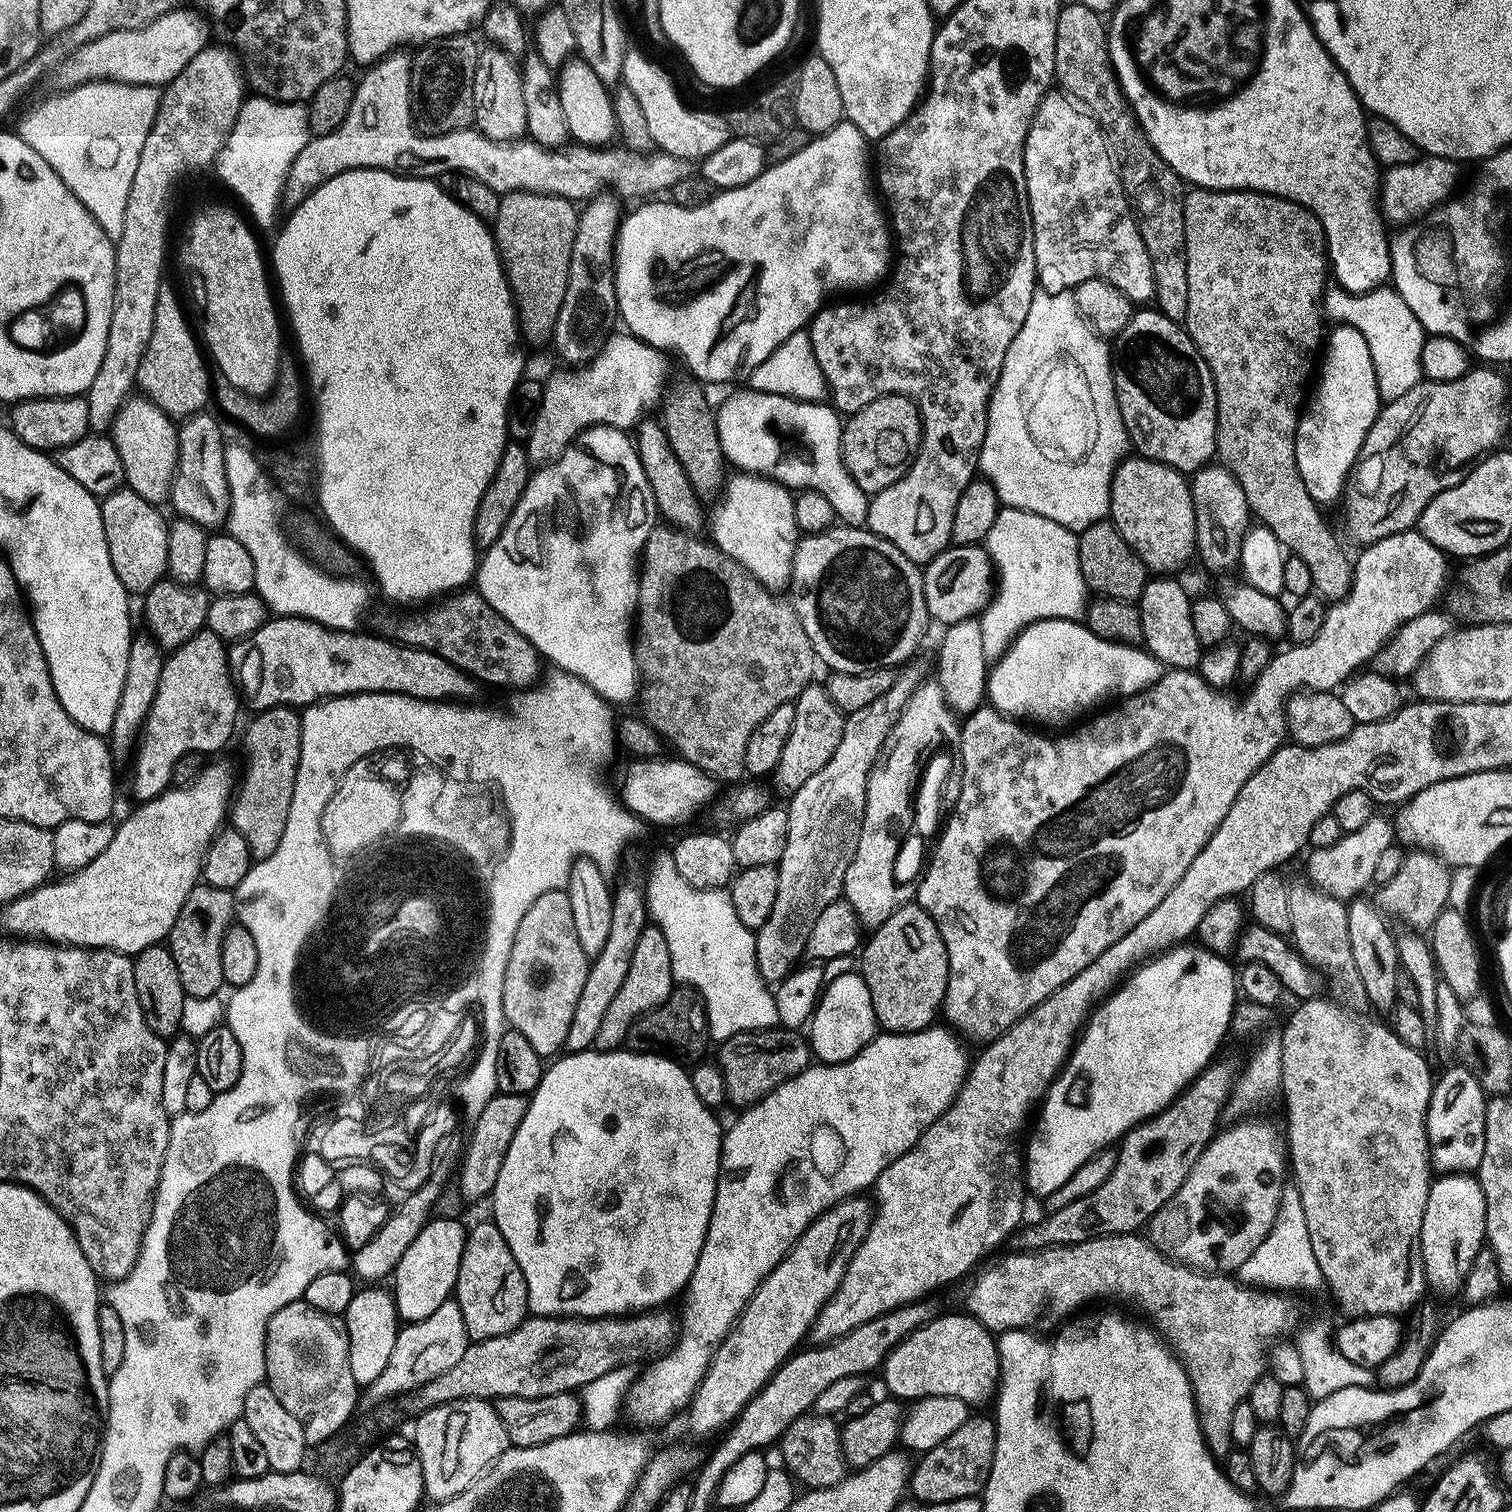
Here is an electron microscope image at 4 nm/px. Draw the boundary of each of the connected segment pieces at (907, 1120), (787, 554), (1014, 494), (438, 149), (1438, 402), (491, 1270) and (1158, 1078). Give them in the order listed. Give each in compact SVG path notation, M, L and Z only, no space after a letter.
M933 1026L923 1028L921 1032L884 1032L873 1036L872 1041L860 1051L854 1058L843 1060L840 1064L826 1064L823 1062L813 1063L806 1070L802 1070L794 1078L782 1082L770 1094L766 1094L756 1104L749 1104L743 1109L744 1112L732 1125L727 1125L722 1136L720 1146L720 1176L716 1180L716 1193L714 1194L714 1206L710 1214L708 1229L702 1242L702 1250L698 1254L698 1262L692 1271L692 1277L688 1279L688 1287L683 1289L682 1301L684 1309L678 1312L678 1335L675 1344L662 1356L655 1357L647 1365L644 1377L633 1379L632 1387L626 1397L626 1412L632 1415L636 1424L660 1424L668 1420L676 1411L687 1409L692 1395L696 1393L696 1387L702 1382L714 1354L720 1343L728 1337L728 1332L736 1325L736 1320L742 1314L742 1310L750 1302L754 1290L758 1290L760 1283L782 1262L782 1258L792 1249L794 1242L809 1228L827 1208L833 1206L847 1196L855 1196L871 1189L876 1180L886 1170L890 1162L897 1160L906 1150L910 1150L918 1142L918 1138L925 1132L939 1116L956 1100L960 1087L964 1085L964 1078L970 1067L970 1055L960 1045L961 1037L951 1027Z
M744 474L736 475L740 476L734 477L733 480L731 477L727 481L726 487L723 489L724 497L721 498L720 505L716 508L717 518L728 520L728 525L724 528L722 547L730 559L739 560L744 565L744 569L750 572L755 580L759 580L765 588L769 590L787 589L792 579L792 559L798 543L796 519L792 517L796 505L793 493L783 484L777 484L771 478L749 478Z
M1083 318L1077 321L1075 336L1076 342L1071 344L1074 355L1080 357L1088 372L1092 388L1096 388L1098 404L1098 438L1096 446L1088 450L1088 458L1082 460L1080 466L1072 468L1052 456L1034 454L1020 426L1002 428L998 420L988 420L988 424L994 424L994 428L988 428L984 435L984 445L980 447L978 472L983 479L996 487L996 497L1001 505L1032 511L1079 534L1086 531L1091 524L1097 524L1109 515L1112 474L1116 471L1116 465L1125 459L1130 441L1116 401L1116 383L1112 380L1113 357L1110 355L1109 345L1107 348L1104 345L1107 343L1092 331L1092 325Z
M397 50L391 56L384 57L371 65L368 72L356 84L356 93L350 102L346 118L334 130L325 136L312 136L308 145L300 151L288 171L288 180L284 183L283 203L295 206L302 203L319 184L325 184L343 172L352 168L380 168L383 172L394 172L397 176L415 176L417 180L436 180L448 173L472 176L478 182L485 183L490 190L501 197L511 192L533 192L547 196L561 196L573 202L587 202L593 196L601 195L611 189L617 197L625 201L648 198L650 194L669 191L684 178L691 177L691 163L679 157L661 152L635 152L623 146L568 146L559 154L536 144L531 138L500 141L486 138L483 132L472 126L460 126L455 130L446 130L442 136L419 136L412 125L414 105L412 103L412 60L407 51Z
M1472 366L1462 378L1450 382L1421 379L1406 394L1387 401L1369 426L1354 467L1342 491L1344 528L1352 540L1367 546L1390 534L1415 529L1422 510L1438 494L1458 486L1485 454L1491 453L1504 428L1504 380L1492 366Z
M494 1222L487 1223L467 1229L454 1293L472 1340L510 1334L529 1315L526 1278L509 1253L502 1230Z
M1173 946L1159 954L1153 955L1147 962L1141 963L1115 991L1103 997L1095 1005L1094 1011L1089 1015L1082 1031L1079 1033L1068 1059L1065 1060L1064 1067L1060 1069L1059 1076L1048 1087L1042 1101L1044 1109L1040 1112L1040 1121L1037 1122L1036 1129L1032 1132L1032 1137L1029 1140L1027 1137L1024 1175L1026 1177L1027 1191L1031 1195L1033 1192L1036 1196L1047 1198L1052 1192L1058 1190L1083 1163L1095 1156L1096 1153L1115 1145L1123 1137L1124 1133L1130 1131L1136 1124L1141 1124L1143 1120L1149 1120L1151 1116L1157 1116L1162 1109L1168 1107L1168 1104L1175 1096L1180 1095L1191 1084L1192 1080L1203 1068L1213 1063L1214 1057L1217 1055L1216 1047L1223 1042L1224 1035L1230 1032L1233 1012L1238 1004L1238 976L1234 968L1231 968L1224 961L1227 959L1223 955L1210 952L1203 946L1195 946L1196 948L1184 947L1188 946Z

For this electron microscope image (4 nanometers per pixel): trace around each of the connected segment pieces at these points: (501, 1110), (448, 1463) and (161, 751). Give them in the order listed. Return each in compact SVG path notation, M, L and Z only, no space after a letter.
M496 1094L486 1105L482 1114L471 1125L472 1137L467 1137L466 1147L462 1152L462 1163L458 1168L458 1178L460 1174L460 1192L468 1200L480 1200L491 1197L494 1186L498 1182L498 1170L502 1170L502 1162L506 1158L506 1150L510 1150L510 1142L514 1142L514 1134L522 1122L522 1118L528 1109L528 1100L523 1096L514 1094Z
M455 1400L454 1402L446 1402L439 1404L433 1408L426 1409L425 1412L419 1413L416 1424L416 1436L414 1435L414 1447L416 1455L420 1457L420 1465L422 1466L422 1474L424 1475L424 1490L427 1499L432 1499L432 1502L443 1502L454 1498L458 1494L462 1494L462 1490L466 1490L466 1486L470 1486L477 1476L488 1471L492 1467L492 1463L500 1457L505 1450L510 1447L508 1442L508 1435L506 1434L506 1426L502 1422L499 1411L487 1400Z
M202 630L165 659L164 669L158 678L158 690L150 706L150 714L144 720L144 727L134 749L136 761L132 764L132 792L137 801L152 800L167 792L173 783L174 764L188 751L205 754L216 752L232 736L236 728L236 711L242 708L238 699L238 688L228 666L228 648L218 634Z

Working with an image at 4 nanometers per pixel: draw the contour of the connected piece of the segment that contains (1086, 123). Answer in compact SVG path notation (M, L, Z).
M1050 90L1040 100L1040 105L1034 114L1032 125L1026 134L1026 142L1024 143L1024 173L1026 174L1026 190L1028 191L1028 209L1032 215L1032 237L1034 238L1037 273L1070 272L1074 280L1079 281L1088 280L1092 276L1102 277L1103 280L1107 280L1111 285L1114 285L1116 289L1122 290L1128 296L1128 299L1136 304L1146 299L1149 301L1155 295L1152 259L1146 250L1144 239L1141 237L1139 223L1128 203L1128 197L1124 195L1120 173L1109 149L1108 142L1104 139L1104 131L1100 129L1100 123L1093 118L1091 112L1085 110L1079 103L1073 102L1063 91Z

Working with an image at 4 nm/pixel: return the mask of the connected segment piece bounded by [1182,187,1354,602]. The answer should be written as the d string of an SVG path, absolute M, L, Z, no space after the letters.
M1193 187L1191 191L1185 195L1184 198L1184 253L1186 254L1186 278L1188 279L1188 305L1186 306L1186 314L1182 321L1183 327L1186 329L1188 336L1195 342L1196 349L1202 354L1202 358L1210 366L1212 371L1212 381L1216 387L1216 456L1218 457L1219 463L1223 467L1227 468L1228 471L1234 474L1234 478L1242 486L1242 490L1246 494L1246 502L1248 503L1248 511L1253 517L1256 516L1263 527L1268 528L1275 534L1278 539L1280 539L1281 545L1285 549L1291 550L1293 548L1296 551L1296 556L1298 559L1304 563L1304 568L1308 571L1308 576L1312 579L1312 584L1317 593L1325 601L1335 602L1338 600L1344 599L1348 595L1350 589L1352 589L1352 573L1354 571L1353 561L1348 560L1348 556L1344 553L1344 548L1342 545L1336 541L1336 536L1334 533L1328 529L1328 524L1324 521L1324 516L1322 513L1321 505L1317 504L1312 500L1310 494L1307 493L1306 486L1303 485L1302 476L1298 470L1298 464L1295 461L1295 432L1296 432L1296 423L1298 419L1298 409L1296 410L1296 399L1300 396L1300 387L1304 384L1304 379L1308 376L1308 371L1312 368L1312 355L1317 352L1322 344L1322 334L1320 338L1320 320L1322 321L1322 297L1326 291L1326 283L1324 284L1324 272L1326 276L1326 237L1324 234L1324 227L1320 224L1318 217L1311 212L1308 208L1303 208L1300 204L1295 204L1293 200L1285 200L1282 196L1270 196L1267 192L1253 192L1251 190L1217 190L1214 188L1197 188Z

